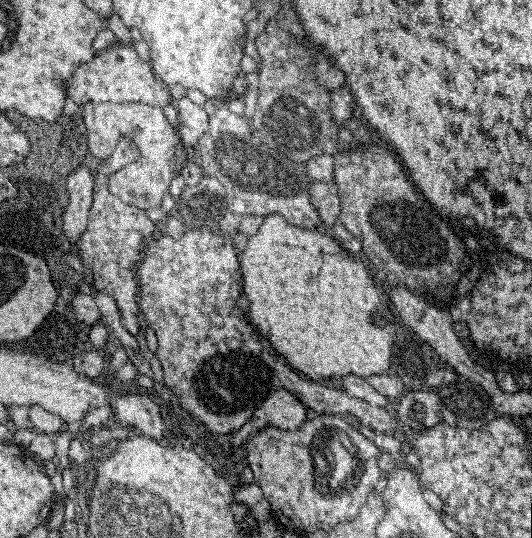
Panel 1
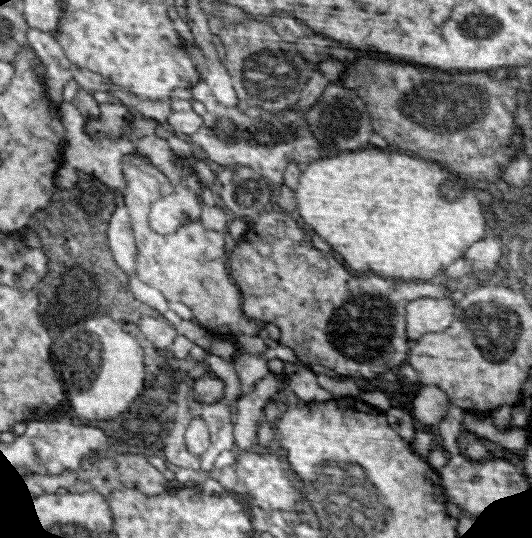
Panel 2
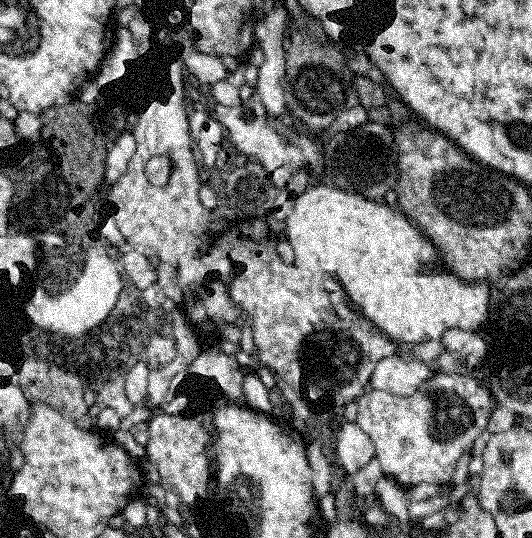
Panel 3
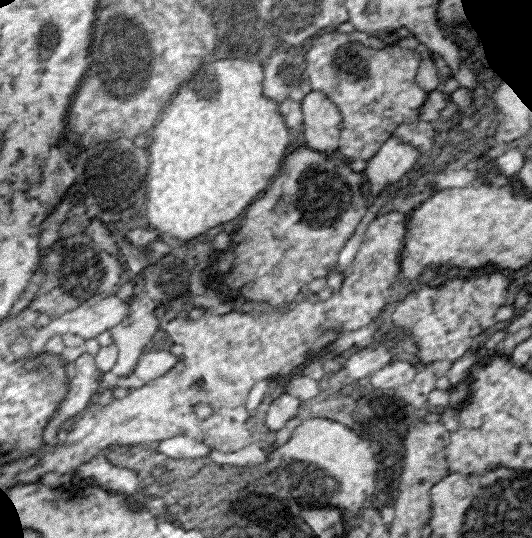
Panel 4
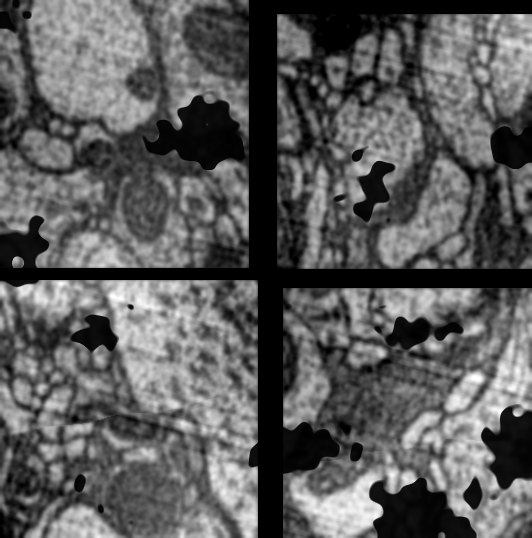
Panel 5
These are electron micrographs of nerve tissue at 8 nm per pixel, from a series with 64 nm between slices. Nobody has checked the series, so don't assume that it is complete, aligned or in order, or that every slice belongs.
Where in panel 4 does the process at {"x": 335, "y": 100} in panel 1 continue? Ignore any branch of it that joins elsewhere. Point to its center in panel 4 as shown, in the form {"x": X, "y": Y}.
{"x": 78, "y": 218}

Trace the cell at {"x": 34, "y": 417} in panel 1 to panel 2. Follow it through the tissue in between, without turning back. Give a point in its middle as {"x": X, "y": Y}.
{"x": 198, "y": 436}

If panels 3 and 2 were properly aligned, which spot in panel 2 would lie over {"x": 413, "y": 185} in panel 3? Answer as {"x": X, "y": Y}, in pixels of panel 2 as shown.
{"x": 396, "y": 119}

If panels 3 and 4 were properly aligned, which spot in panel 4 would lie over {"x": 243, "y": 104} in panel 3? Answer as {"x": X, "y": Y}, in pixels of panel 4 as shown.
{"x": 114, "y": 342}

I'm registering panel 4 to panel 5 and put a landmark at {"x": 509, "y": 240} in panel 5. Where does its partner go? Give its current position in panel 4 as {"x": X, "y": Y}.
{"x": 441, "y": 144}

